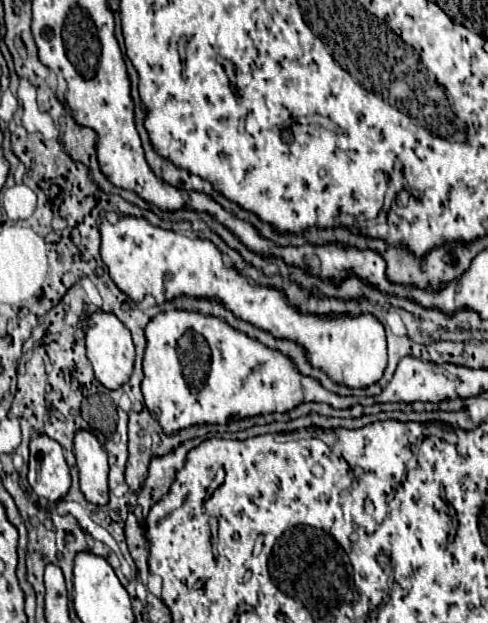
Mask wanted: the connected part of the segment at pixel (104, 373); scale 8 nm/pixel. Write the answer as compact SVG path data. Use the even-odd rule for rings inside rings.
M97 311L89 317L93 321L93 327L87 329L87 359L93 365L95 379L107 387L107 389L119 389L123 383L129 381L131 371L133 371L133 361L135 361L135 345L131 341L131 333L113 313Z

